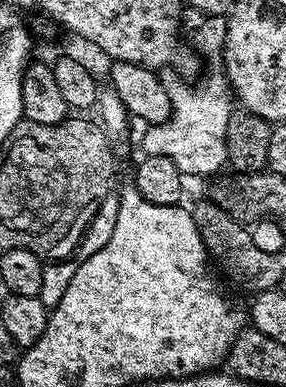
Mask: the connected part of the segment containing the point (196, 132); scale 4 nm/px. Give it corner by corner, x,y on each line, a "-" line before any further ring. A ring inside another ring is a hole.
207,17
192,34
192,49
204,62
206,78
199,83
198,89
189,89
186,85
169,86
170,117
163,125
149,126
142,137
142,153
146,155
164,155
172,159
176,167
187,178
210,177
221,174
227,168
226,136
228,119
232,112
232,90
226,80
226,17
-
231,101
231,105
230,105
-
219,172
219,173
218,173
-
213,173
218,173
214,174

